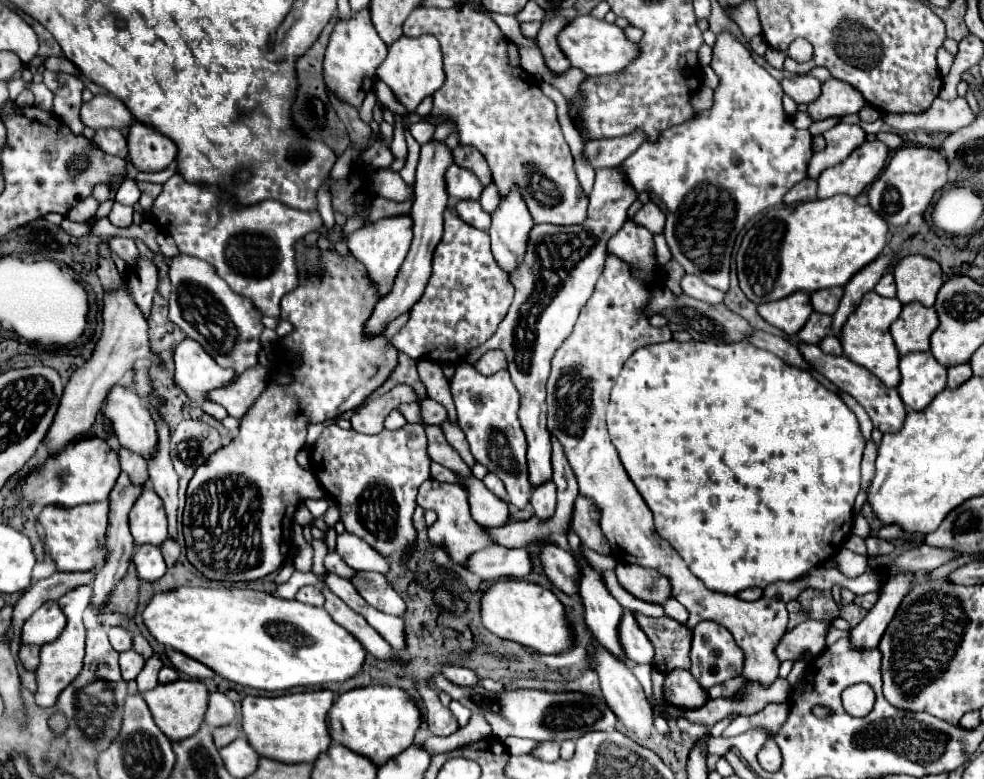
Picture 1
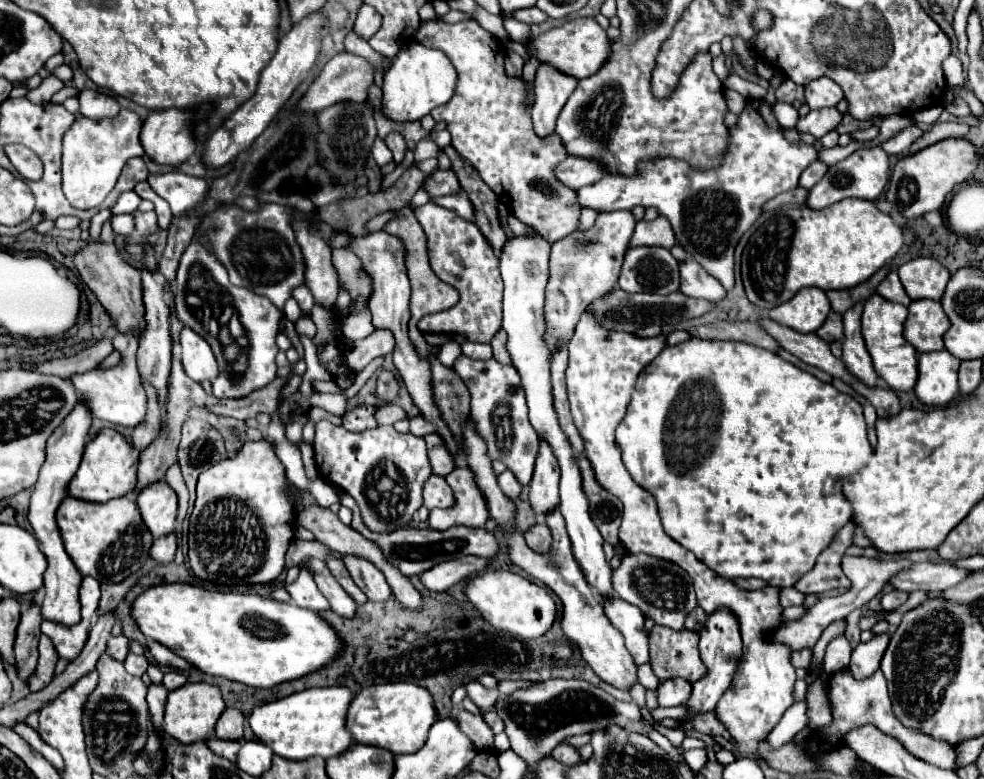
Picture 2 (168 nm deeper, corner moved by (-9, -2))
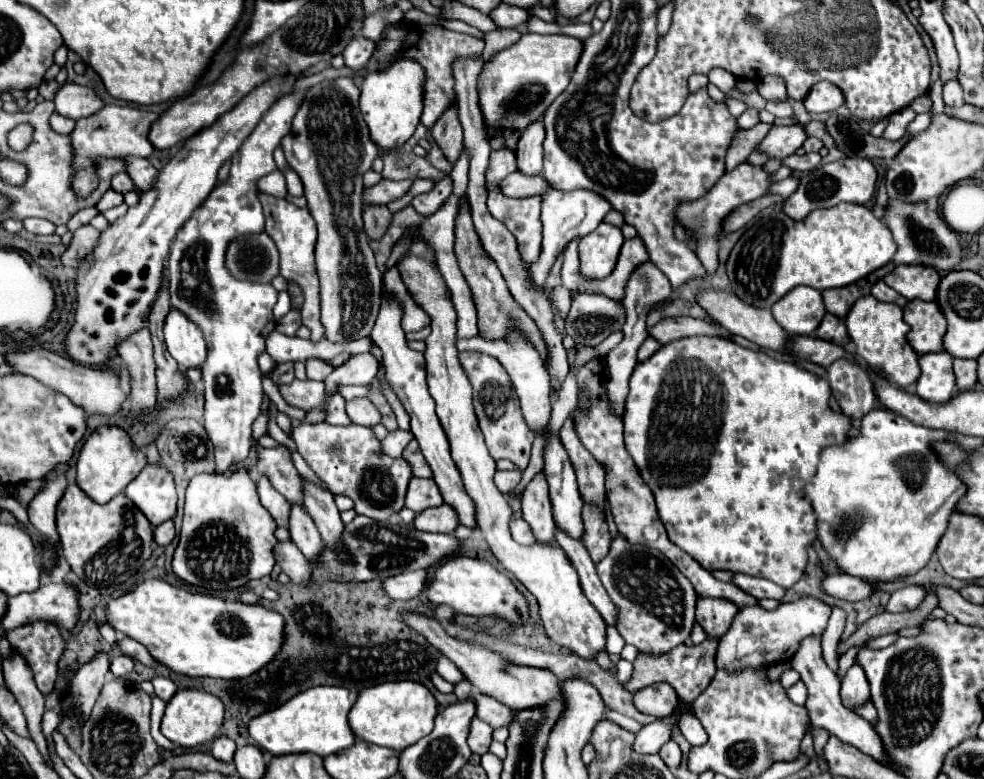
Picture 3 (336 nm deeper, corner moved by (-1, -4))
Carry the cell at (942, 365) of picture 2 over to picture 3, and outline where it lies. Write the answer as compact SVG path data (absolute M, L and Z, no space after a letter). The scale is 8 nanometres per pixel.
M948 352L922 354L918 362L922 370L920 378L916 380L918 396L930 404L948 402L956 386L952 372L952 356Z

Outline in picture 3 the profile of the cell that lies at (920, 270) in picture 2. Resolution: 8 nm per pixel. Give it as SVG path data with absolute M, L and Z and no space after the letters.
M900 264L888 276L884 276L884 280L906 300L934 300L940 284L940 274L930 266Z

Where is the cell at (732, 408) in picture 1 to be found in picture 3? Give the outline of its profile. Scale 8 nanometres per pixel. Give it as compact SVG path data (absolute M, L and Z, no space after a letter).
M690 336L670 344L664 344L652 358L640 362L630 378L630 392L626 396L626 412L624 412L624 444L628 454L632 456L636 468L640 470L642 480L648 484L656 498L658 516L666 528L668 540L688 552L698 564L702 564L708 572L714 570L730 570L734 574L748 574L776 582L782 588L792 588L804 574L808 564L808 548L814 540L818 540L816 532L816 512L812 504L804 498L804 488L816 474L818 458L826 446L842 446L848 442L848 430L852 428L852 420L830 408L832 390L830 384L818 378L812 372L798 368L792 362L778 362L766 354L752 352L748 348L738 346L732 340L712 338L712 336Z

